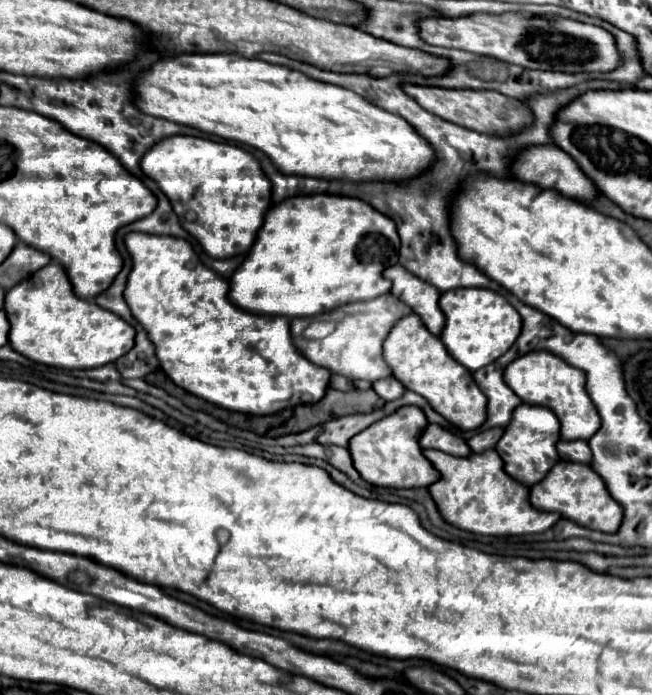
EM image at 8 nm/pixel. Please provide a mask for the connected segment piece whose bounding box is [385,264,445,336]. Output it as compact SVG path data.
M401 264L389 266L385 270L385 278L393 282L391 294L411 306L413 312L423 318L425 326L439 336L445 326L445 316L437 306L437 298L441 296L441 292L429 282L417 278L415 274L409 274L409 270L405 270Z

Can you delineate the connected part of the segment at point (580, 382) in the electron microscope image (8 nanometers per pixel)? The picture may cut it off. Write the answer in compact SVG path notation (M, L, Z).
M539 350L519 356L505 368L505 382L523 402L549 406L561 422L563 440L589 440L601 426L599 412L585 390L585 374L551 352Z

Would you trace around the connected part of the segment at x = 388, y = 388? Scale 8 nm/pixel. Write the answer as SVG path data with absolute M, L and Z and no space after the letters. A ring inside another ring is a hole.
M389 376L389 378L383 378L383 380L373 382L373 390L375 390L385 402L389 402L389 400L401 398L403 392L405 392L405 386L403 386L395 376Z

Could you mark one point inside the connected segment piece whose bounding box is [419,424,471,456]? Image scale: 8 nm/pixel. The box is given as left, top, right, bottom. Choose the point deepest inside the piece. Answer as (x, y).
(435, 436)

